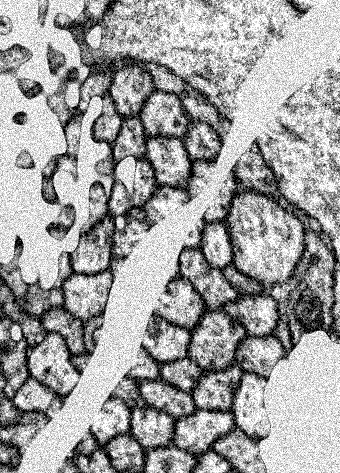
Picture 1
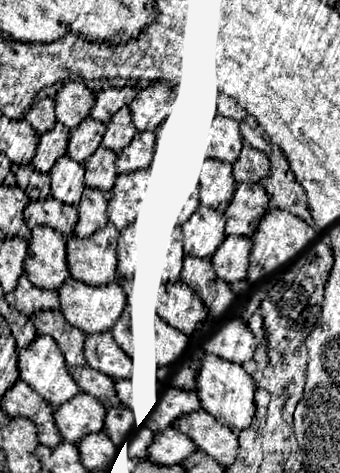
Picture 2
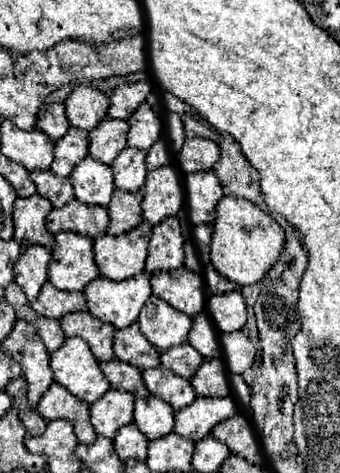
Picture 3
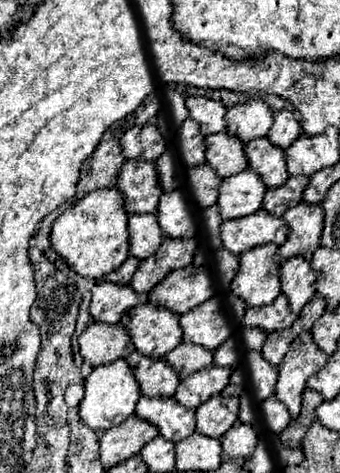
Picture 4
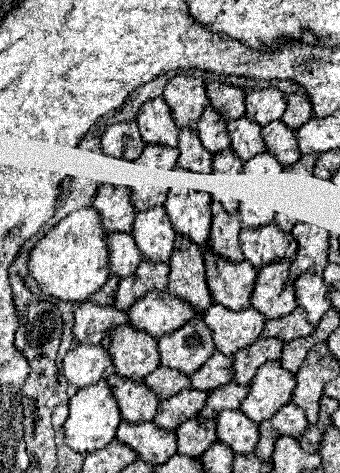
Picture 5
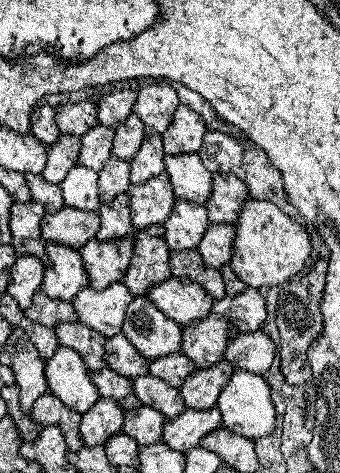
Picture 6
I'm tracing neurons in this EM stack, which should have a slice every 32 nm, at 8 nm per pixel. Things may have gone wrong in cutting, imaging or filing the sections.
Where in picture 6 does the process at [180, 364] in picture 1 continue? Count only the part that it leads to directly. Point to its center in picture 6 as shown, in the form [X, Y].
[174, 369]

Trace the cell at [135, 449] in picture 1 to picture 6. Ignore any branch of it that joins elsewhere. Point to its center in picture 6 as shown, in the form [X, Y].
[122, 452]

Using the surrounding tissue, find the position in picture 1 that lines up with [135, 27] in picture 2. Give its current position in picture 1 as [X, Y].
[101, 10]

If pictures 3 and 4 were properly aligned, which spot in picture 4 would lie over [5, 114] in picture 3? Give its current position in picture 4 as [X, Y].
[334, 119]

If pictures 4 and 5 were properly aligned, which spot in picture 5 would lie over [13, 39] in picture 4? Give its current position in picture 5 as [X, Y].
[3, 30]

